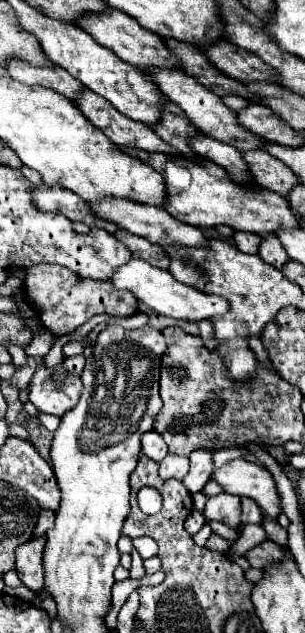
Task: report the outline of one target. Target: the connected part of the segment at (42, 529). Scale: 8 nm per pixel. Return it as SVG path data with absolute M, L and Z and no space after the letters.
M40 510L40 518L34 530L34 538L40 538L46 534L46 530L50 530L54 526L54 512L52 510Z

